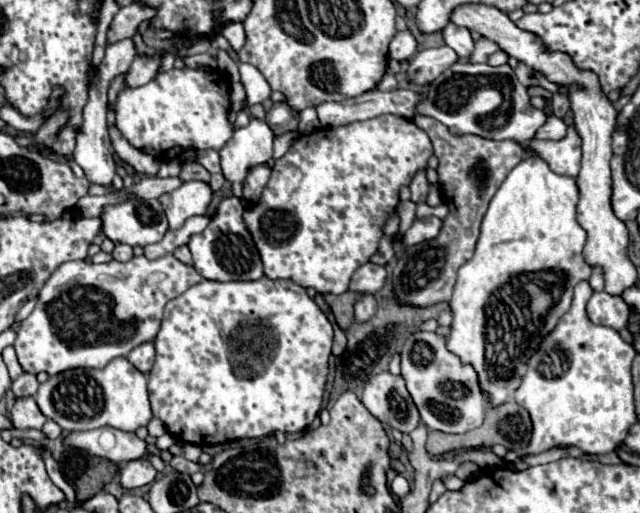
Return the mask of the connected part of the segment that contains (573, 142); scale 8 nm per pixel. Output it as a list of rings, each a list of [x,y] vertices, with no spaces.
[[[567,125],[567,135],[559,141],[531,141],[529,151],[541,153],[555,173],[575,177],[581,163],[581,137],[575,125]]]

